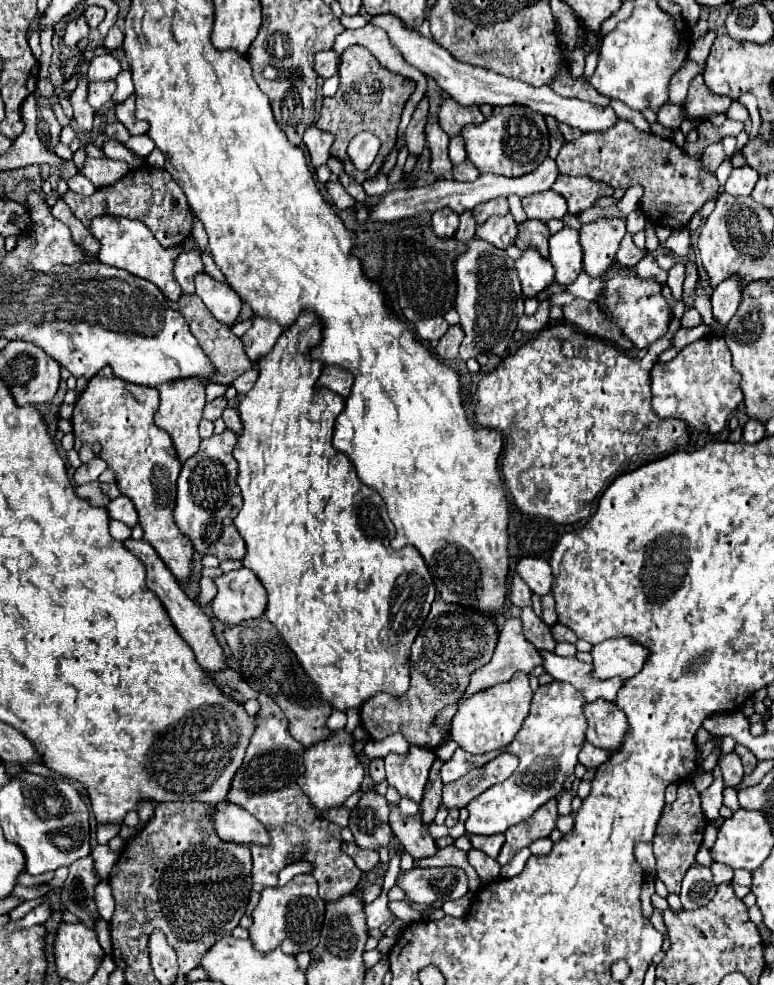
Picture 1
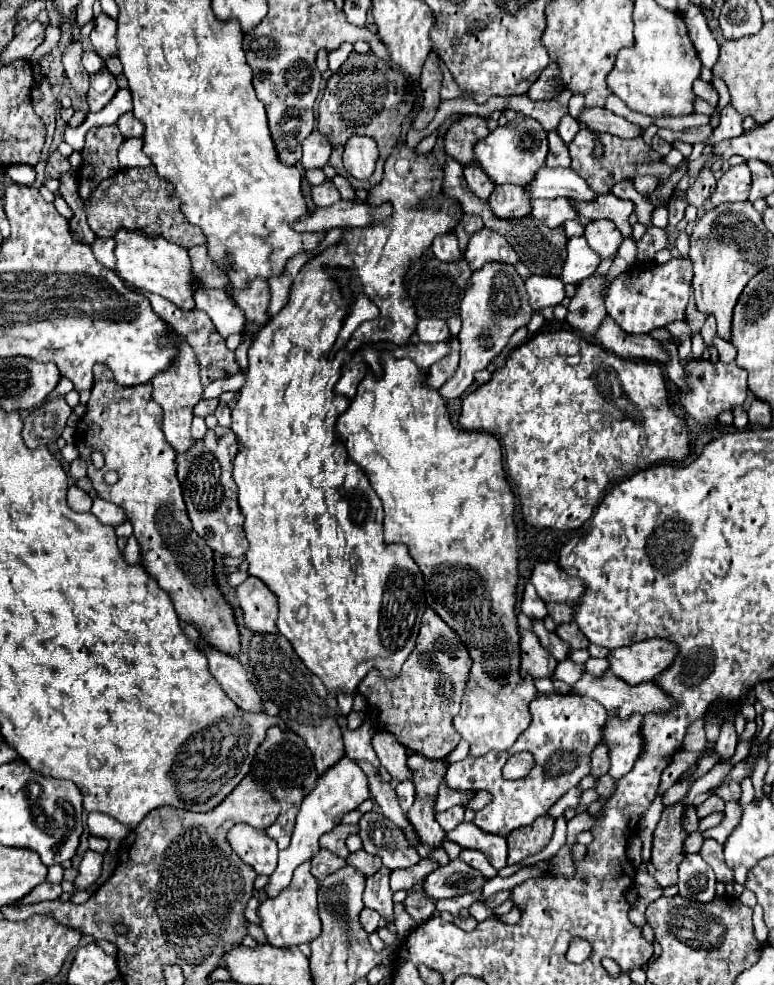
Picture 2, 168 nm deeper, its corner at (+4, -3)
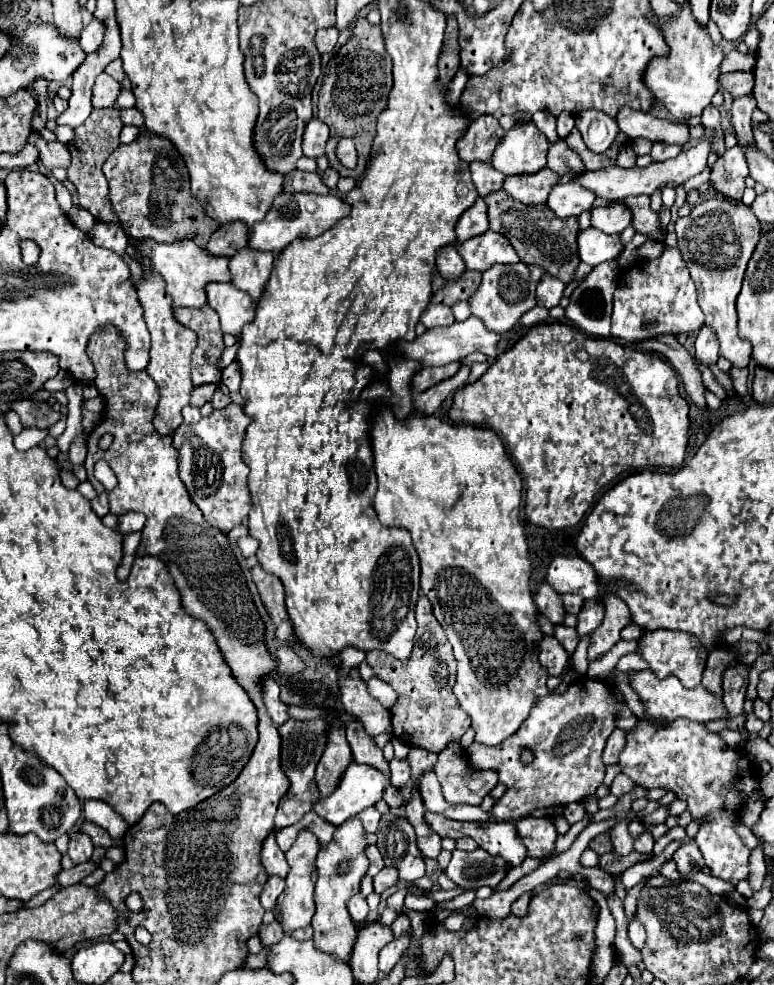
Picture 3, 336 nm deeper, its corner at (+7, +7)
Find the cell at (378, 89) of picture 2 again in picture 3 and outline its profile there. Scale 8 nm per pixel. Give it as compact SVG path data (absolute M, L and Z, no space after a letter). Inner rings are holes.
M358 19L352 29L352 37L336 53L318 99L318 117L330 127L330 139L326 145L326 157L330 167L334 167L342 177L360 179L370 161L372 141L376 137L376 119L386 109L386 101L392 89L392 61L384 49L382 33L378 25L370 25L366 19ZM352 137L358 149L356 169L346 169L336 157L336 147L340 139Z

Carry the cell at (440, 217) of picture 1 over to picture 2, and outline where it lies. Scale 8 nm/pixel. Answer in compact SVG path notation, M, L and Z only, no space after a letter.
M455 233L439 235L439 239L435 239L431 251L439 261L445 261L445 263L453 263L453 261L461 261L463 259L463 253L457 247Z

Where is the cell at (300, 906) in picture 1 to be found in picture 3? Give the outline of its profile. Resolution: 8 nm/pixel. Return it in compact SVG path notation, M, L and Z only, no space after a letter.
M302 831L298 835L298 839L294 841L294 845L286 851L286 861L290 865L290 871L286 877L286 889L278 897L276 911L274 911L274 917L282 925L284 933L292 933L296 929L308 927L314 917L314 883L312 883L310 875L314 871L316 855L318 855L318 839L310 831Z

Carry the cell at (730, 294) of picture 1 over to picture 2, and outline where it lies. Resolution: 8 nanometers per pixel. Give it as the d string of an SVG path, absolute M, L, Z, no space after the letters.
M709 317L709 319L705 321L703 329L701 329L701 337L703 337L703 341L705 341L707 349L711 349L711 347L713 347L713 339L715 339L715 335L717 335L717 331L715 331L715 319L713 319L713 317Z

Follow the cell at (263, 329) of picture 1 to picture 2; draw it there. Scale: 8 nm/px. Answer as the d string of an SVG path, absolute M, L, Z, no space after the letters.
M253 279L247 289L233 289L231 287L231 297L245 311L249 321L259 321L263 325L269 319L267 317L269 285L265 279Z

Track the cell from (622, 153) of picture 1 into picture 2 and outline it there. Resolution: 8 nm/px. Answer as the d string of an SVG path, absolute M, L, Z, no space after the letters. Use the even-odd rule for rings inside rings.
M581 127L581 131L569 143L569 153L571 153L571 167L573 167L573 171L583 175L583 179L587 179L591 189L595 189L595 192L599 194L611 192L615 183L619 183L621 179L631 179L635 175L659 175L659 183L663 183L673 173L673 169L669 165L661 163L663 157L655 155L655 151L651 147L647 147L641 137L627 141L627 139L619 139L619 137L607 135L607 133L595 135L587 127ZM595 139L601 139L601 143L605 147L603 159L595 159L593 157Z

